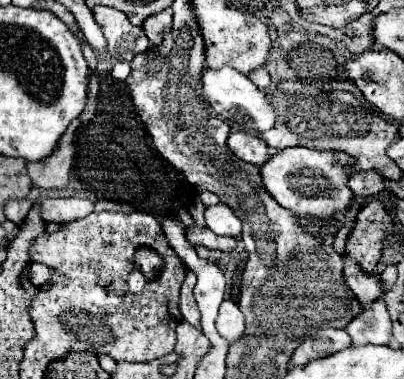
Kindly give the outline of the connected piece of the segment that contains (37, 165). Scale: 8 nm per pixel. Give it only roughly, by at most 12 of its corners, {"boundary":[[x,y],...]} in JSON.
{"boundary":[[80,118],[60,138],[52,158],[28,164],[40,192],[68,188]]}

